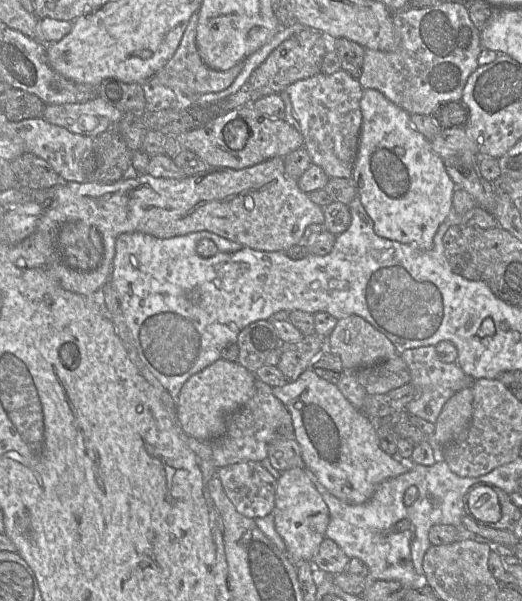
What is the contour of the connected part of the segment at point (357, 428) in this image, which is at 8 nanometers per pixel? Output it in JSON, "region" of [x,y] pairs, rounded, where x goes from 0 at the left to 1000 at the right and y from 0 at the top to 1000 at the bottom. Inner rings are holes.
{"region":[[[594,612],[565,634],[523,644],[521,654],[556,686],[582,777],[609,807],[657,835],[699,837],[732,802],[784,782],[730,747],[722,702],[678,677],[646,639],[611,627]]]}

